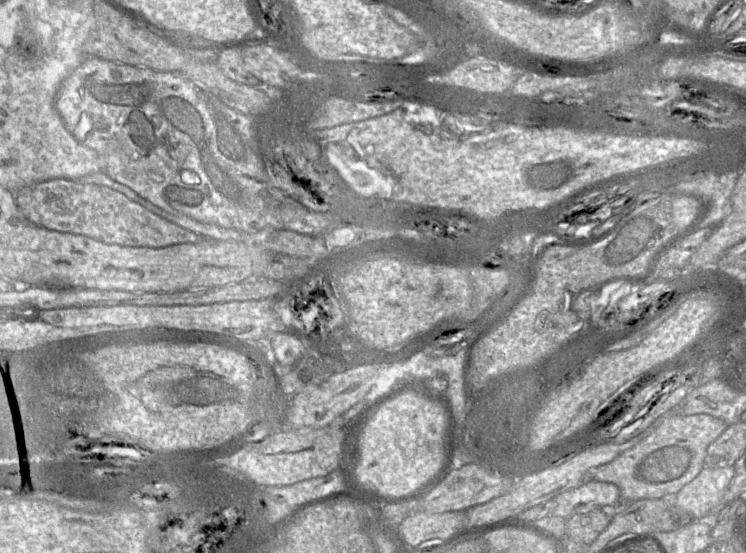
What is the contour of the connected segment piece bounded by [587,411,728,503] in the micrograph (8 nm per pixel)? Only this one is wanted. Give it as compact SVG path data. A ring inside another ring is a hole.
M669 411L665 413L664 415L657 418L645 431L649 433L647 437L642 439L640 442L638 442L635 446L625 450L622 452L618 457L616 457L613 461L601 465L597 468L591 468L587 471L587 481L602 481L602 482L608 482L613 483L616 486L619 487L621 491L621 503L623 502L633 502L636 500L642 500L642 499L661 499L661 498L672 498L674 497L686 484L691 482L694 478L697 477L697 475L700 473L700 471L704 467L704 460L706 457L706 451L708 446L716 440L728 427L728 425L719 418L713 417L709 414L695 414L695 415L685 415L680 412L676 411Z

